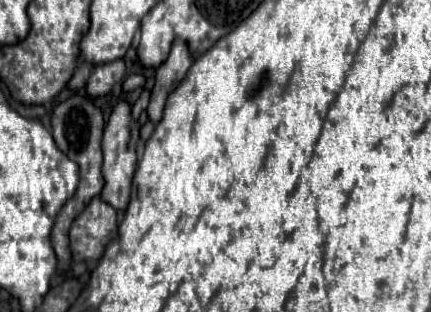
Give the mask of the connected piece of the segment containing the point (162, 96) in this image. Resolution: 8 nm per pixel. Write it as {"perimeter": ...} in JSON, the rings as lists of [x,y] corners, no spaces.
{"perimeter":[[[175,39],[167,61],[155,73],[157,81],[155,81],[155,89],[151,93],[151,101],[149,101],[149,109],[147,109],[149,119],[153,123],[157,123],[161,119],[169,93],[173,91],[173,87],[177,87],[183,81],[183,77],[187,75],[191,65],[193,65],[193,55],[189,53],[189,45],[185,45],[185,41],[181,41],[181,39]]]}

